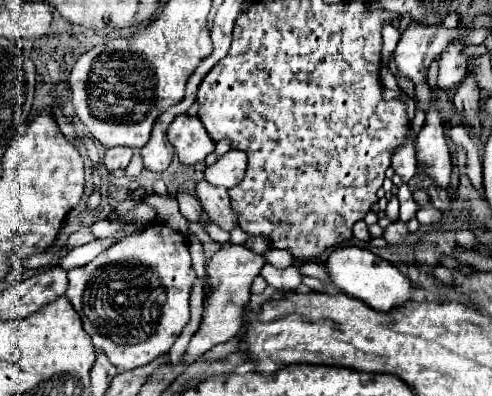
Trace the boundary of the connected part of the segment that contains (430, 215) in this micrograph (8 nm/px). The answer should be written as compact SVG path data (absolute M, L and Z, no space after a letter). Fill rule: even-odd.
M426 204L426 206L418 206L416 208L416 218L420 224L426 224L426 226L436 226L440 222L440 212L432 206L432 204Z

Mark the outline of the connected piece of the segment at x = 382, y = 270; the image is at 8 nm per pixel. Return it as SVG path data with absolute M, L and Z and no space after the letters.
M354 246L336 248L326 262L326 270L338 290L362 300L364 304L368 304L370 308L378 312L394 310L398 308L398 304L412 300L410 280L394 264L386 262L384 258L378 258L376 254L372 254L366 248L354 248Z

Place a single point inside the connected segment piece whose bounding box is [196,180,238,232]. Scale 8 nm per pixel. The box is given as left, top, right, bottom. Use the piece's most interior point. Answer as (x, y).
(215, 201)

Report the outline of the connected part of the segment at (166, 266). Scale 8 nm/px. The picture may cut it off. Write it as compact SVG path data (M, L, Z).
M156 222L150 224L144 232L116 242L98 254L88 266L70 270L66 296L80 314L84 330L90 334L94 348L104 350L118 372L124 372L150 364L154 358L168 354L170 346L176 342L182 328L190 320L190 290L194 278L196 272L190 264L186 236L166 224Z

